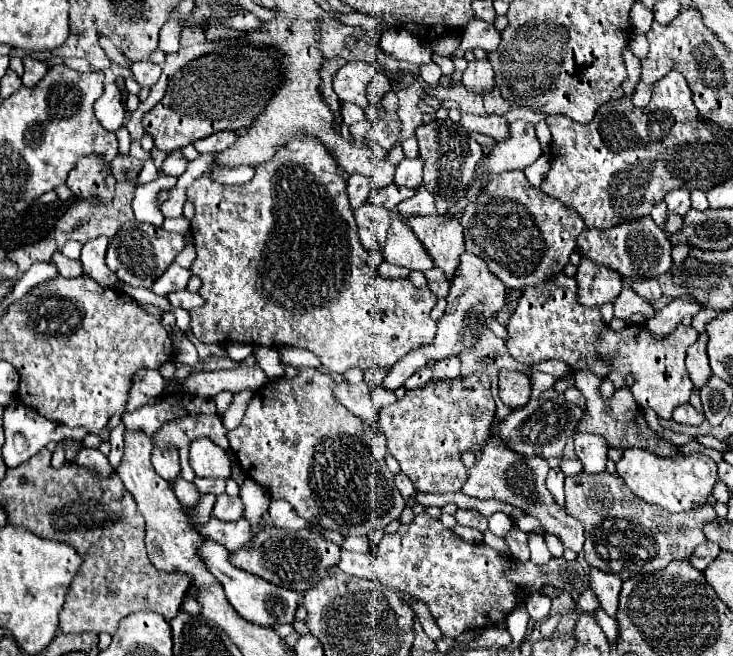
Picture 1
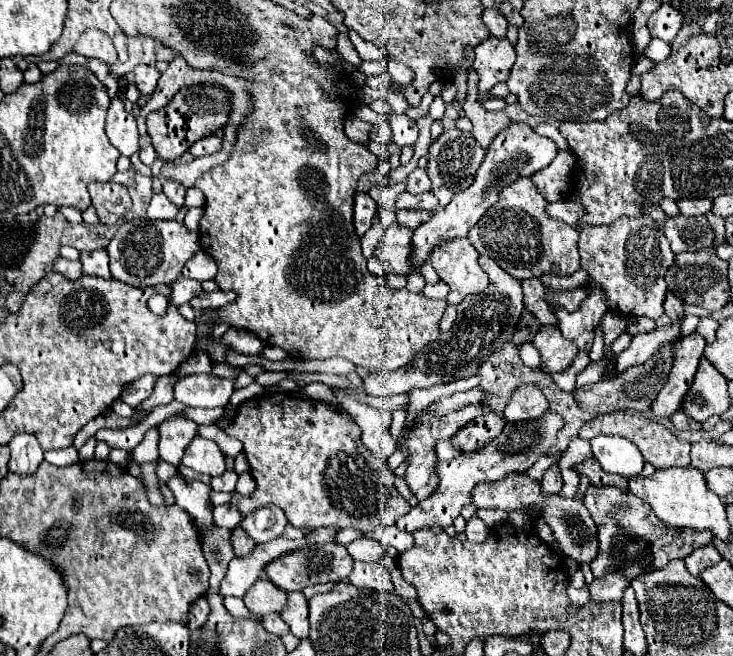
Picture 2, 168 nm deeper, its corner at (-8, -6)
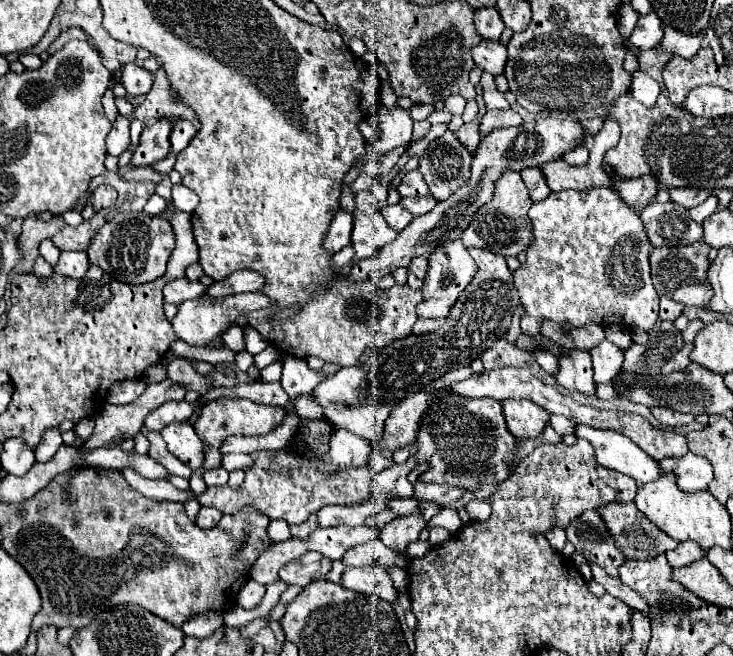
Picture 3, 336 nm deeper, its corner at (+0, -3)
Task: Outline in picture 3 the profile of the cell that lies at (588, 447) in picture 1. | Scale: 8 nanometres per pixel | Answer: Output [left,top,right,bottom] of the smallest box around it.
[576,427,660,483]

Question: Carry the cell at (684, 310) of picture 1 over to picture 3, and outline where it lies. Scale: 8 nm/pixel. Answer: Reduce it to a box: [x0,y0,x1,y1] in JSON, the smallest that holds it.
[590,339,624,383]

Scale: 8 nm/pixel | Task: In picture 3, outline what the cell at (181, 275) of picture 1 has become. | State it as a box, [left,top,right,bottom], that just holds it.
[164,277,206,303]

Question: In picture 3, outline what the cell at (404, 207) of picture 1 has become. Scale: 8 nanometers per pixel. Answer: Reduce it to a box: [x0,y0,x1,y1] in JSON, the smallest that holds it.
[382,205,412,231]

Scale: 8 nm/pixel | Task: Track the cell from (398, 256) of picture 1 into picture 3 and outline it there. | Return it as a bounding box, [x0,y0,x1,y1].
[352,191,398,257]

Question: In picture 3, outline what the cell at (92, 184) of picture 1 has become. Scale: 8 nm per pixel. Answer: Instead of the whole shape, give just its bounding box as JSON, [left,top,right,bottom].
[92,185,116,211]

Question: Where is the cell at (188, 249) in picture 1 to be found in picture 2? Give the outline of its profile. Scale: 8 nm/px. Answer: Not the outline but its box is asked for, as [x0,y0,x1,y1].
[182,250,216,282]

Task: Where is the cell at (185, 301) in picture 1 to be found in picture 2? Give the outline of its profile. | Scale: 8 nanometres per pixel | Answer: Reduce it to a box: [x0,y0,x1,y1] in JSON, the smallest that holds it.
[190,290,236,310]

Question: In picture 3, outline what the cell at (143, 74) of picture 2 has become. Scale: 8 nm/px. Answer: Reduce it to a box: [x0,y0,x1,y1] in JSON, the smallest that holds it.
[122,63,152,95]

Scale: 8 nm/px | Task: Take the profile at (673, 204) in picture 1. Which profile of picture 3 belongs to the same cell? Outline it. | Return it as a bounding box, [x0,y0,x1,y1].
[670,187,710,209]

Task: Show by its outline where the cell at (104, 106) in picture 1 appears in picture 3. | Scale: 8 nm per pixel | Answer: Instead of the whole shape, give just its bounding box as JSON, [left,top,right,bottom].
[106,115,130,155]

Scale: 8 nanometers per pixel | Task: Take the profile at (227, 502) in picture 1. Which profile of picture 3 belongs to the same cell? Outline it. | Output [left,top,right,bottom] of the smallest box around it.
[196,507,222,529]

